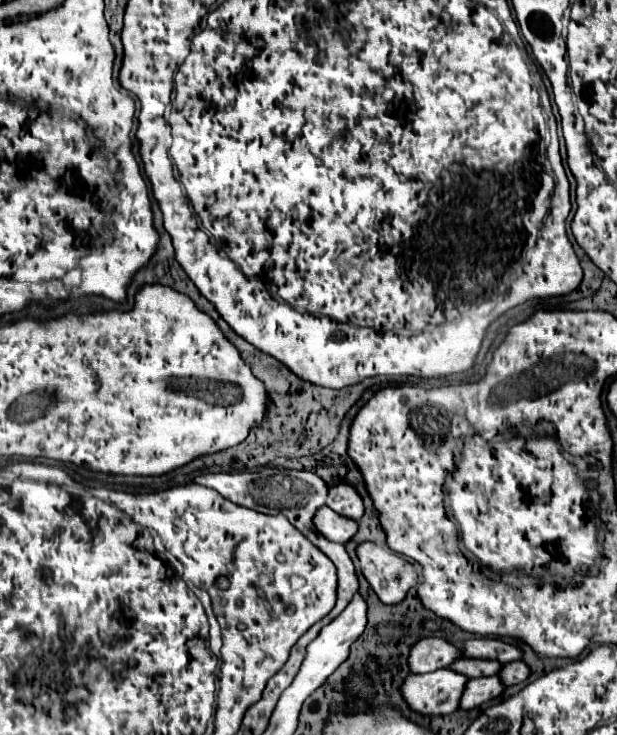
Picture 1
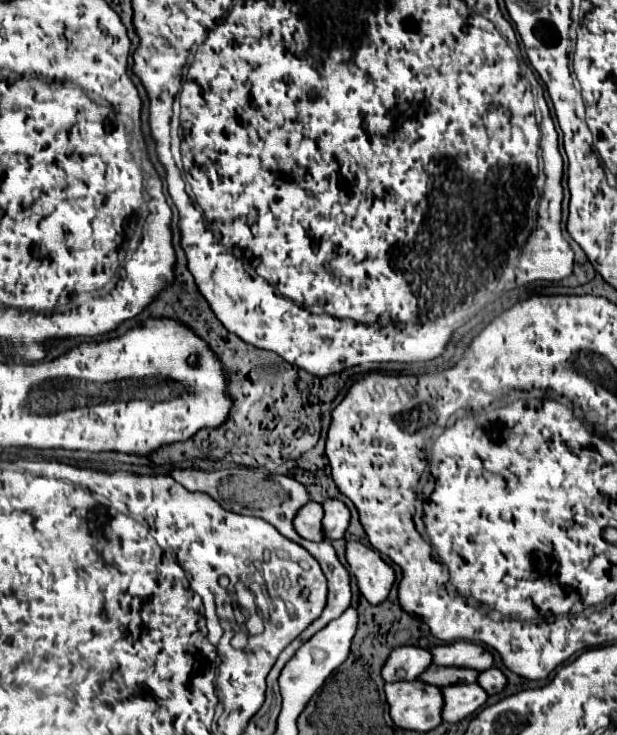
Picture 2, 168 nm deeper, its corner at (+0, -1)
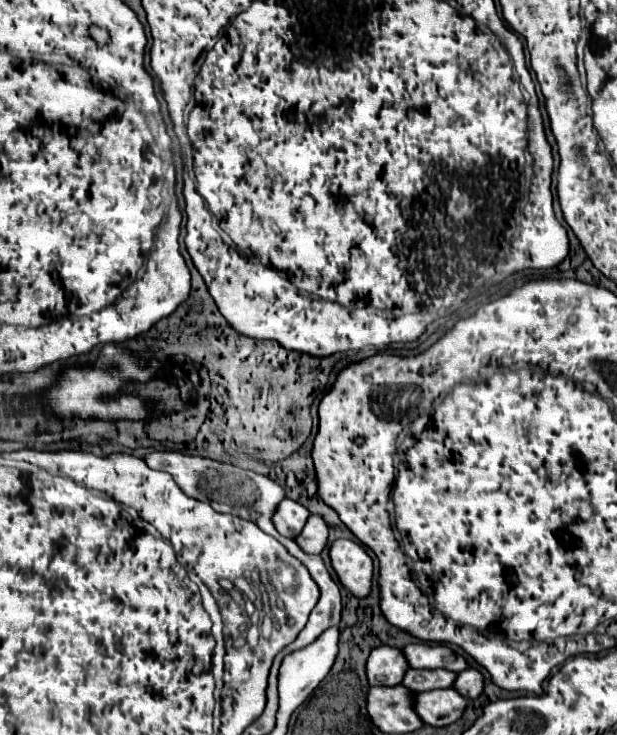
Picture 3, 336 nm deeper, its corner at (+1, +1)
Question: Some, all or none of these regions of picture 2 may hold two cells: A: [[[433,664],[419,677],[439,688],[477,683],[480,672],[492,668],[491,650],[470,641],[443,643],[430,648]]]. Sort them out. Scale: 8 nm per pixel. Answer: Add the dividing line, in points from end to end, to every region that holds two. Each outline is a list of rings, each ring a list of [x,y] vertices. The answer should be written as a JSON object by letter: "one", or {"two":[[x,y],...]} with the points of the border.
{"A":{"two":[[433,664],[471,667],[479,672]]}}

